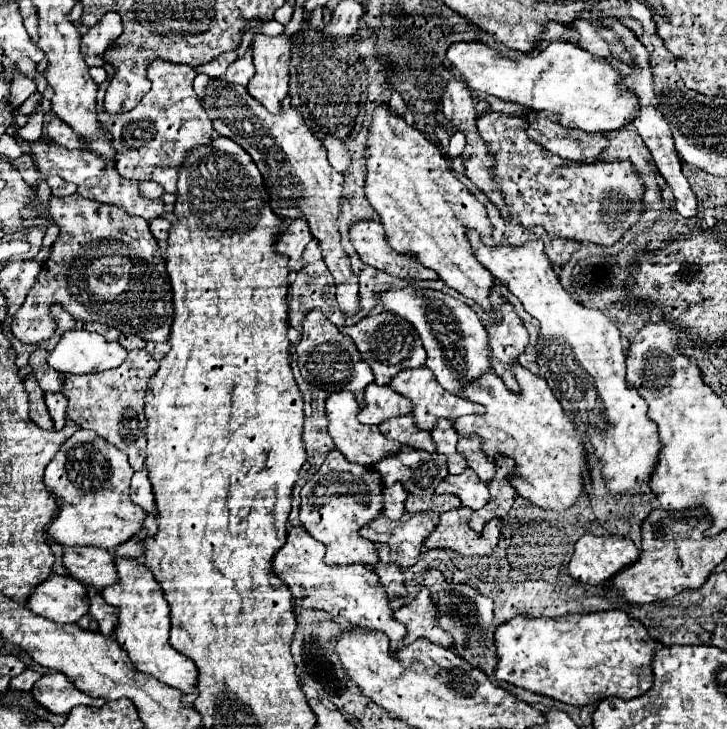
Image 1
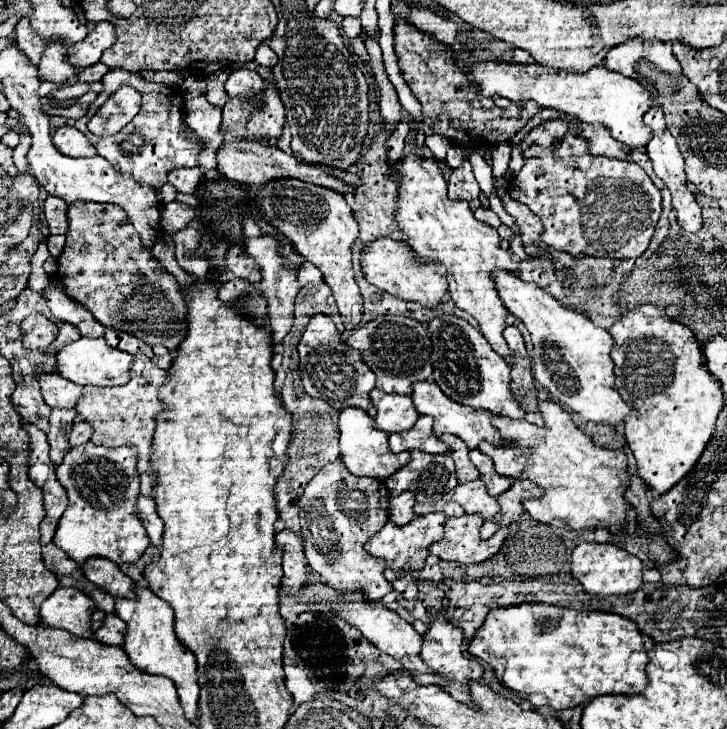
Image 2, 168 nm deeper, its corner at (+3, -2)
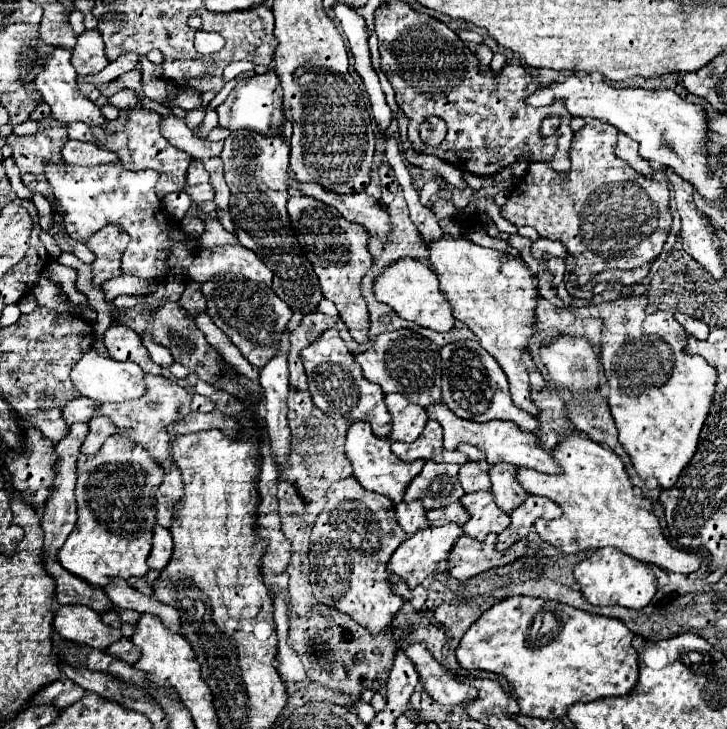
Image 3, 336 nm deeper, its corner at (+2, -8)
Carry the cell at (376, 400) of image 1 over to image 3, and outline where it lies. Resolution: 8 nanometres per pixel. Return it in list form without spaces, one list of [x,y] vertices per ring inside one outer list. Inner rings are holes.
[[[399,393],[385,395],[385,405],[387,405],[387,411],[391,413],[389,437],[393,441],[403,441],[403,443],[415,441],[421,435],[427,419],[429,419],[425,409],[415,403],[409,403]]]

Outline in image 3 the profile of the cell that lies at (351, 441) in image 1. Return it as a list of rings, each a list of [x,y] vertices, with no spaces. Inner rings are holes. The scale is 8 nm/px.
[[[365,421],[351,423],[351,427],[347,431],[347,439],[345,439],[345,455],[349,457],[349,461],[353,465],[353,475],[361,487],[375,491],[375,493],[381,493],[381,495],[387,495],[395,503],[403,501],[405,487],[411,483],[411,479],[415,475],[421,473],[423,463],[425,463],[421,459],[413,461],[413,463],[403,463],[401,459],[397,459],[391,451],[391,441],[377,437],[369,429],[369,423],[365,423]]]

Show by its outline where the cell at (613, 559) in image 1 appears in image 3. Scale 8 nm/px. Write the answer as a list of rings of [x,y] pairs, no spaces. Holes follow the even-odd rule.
[[[613,547],[597,549],[591,557],[577,563],[573,575],[581,587],[581,593],[591,605],[623,605],[631,609],[641,609],[653,599],[657,591],[655,573],[651,571],[651,567]]]

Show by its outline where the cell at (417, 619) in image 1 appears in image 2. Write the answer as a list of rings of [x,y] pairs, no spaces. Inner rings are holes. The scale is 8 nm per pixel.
[[[438,615],[436,619],[430,621],[430,629],[424,635],[424,645],[422,645],[420,655],[422,655],[424,663],[428,663],[428,667],[432,667],[436,673],[440,673],[452,681],[448,687],[444,687],[448,693],[452,693],[458,701],[472,705],[472,697],[470,697],[470,689],[468,689],[466,681],[480,681],[484,677],[484,667],[476,659],[464,659],[462,645],[464,645],[462,631],[458,627],[454,627],[452,623],[448,623],[442,615]]]

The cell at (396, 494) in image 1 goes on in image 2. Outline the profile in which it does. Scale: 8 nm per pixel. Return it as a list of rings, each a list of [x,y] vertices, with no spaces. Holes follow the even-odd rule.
[[[406,491],[404,495],[390,499],[390,519],[396,525],[402,527],[404,523],[410,523],[414,517],[416,517],[416,513],[414,513],[414,495],[412,493]]]

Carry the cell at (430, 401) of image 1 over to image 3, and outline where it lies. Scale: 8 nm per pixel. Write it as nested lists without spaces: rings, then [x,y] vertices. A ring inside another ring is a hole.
[[[443,403],[437,405],[429,405],[429,409],[425,409],[427,415],[435,421],[441,423],[443,427],[443,445],[445,449],[455,449],[461,443],[469,443],[475,445],[479,451],[485,453],[487,463],[495,465],[495,463],[511,463],[515,467],[527,467],[527,469],[535,469],[541,473],[561,473],[561,467],[555,465],[555,461],[551,459],[551,455],[539,447],[537,437],[533,437],[531,433],[525,433],[521,429],[517,429],[517,425],[513,425],[511,421],[485,421],[485,423],[475,423],[475,421],[465,421],[461,417],[457,417],[449,407],[445,407]]]

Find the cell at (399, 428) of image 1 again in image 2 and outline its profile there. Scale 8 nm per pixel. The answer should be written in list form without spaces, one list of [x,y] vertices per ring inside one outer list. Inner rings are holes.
[[[420,417],[412,431],[404,431],[400,435],[390,435],[390,449],[394,453],[422,449],[426,453],[448,453],[448,447],[434,437],[432,433],[432,417]]]

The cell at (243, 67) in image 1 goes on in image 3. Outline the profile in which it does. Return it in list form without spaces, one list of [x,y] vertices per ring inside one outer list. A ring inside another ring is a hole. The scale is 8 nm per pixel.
[[[267,71],[263,75],[253,75],[245,81],[239,81],[237,87],[229,93],[227,101],[217,107],[219,113],[219,125],[235,131],[235,129],[251,129],[261,135],[273,135],[281,133],[281,123],[283,123],[283,105],[281,105],[283,91],[279,87],[279,79],[275,71]]]

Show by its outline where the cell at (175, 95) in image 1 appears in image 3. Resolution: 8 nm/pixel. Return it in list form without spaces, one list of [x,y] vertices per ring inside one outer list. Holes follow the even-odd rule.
[[[141,99],[133,109],[121,109],[119,117],[109,121],[105,125],[103,133],[97,133],[95,143],[101,149],[113,151],[119,157],[121,167],[129,171],[139,171],[139,169],[155,169],[159,173],[159,181],[155,187],[155,193],[159,199],[163,199],[167,193],[181,191],[187,183],[187,167],[191,163],[191,157],[173,145],[161,135],[161,115],[155,111],[147,111],[141,107]]]

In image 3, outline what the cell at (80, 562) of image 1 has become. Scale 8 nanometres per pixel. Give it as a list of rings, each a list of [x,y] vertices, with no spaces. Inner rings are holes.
[[[119,577],[119,579],[109,581],[109,585],[103,587],[103,591],[105,591],[107,597],[113,601],[115,607],[133,609],[133,611],[137,611],[137,613],[157,615],[157,617],[161,617],[161,621],[163,621],[165,625],[171,625],[173,631],[181,633],[177,609],[173,609],[171,605],[165,605],[165,603],[159,603],[159,601],[153,599],[153,597],[147,597],[147,595],[139,593],[137,589],[129,587],[125,579]]]

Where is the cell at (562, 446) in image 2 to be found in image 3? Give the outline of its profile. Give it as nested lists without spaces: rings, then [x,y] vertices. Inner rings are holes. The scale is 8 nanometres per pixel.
[[[583,431],[579,433],[567,433],[567,437],[563,437],[557,447],[551,451],[553,459],[557,461],[557,465],[563,467],[563,473],[559,475],[547,475],[547,473],[539,473],[539,471],[529,471],[529,469],[521,469],[517,467],[517,479],[519,485],[529,491],[531,495],[543,495],[549,497],[551,501],[555,501],[561,509],[563,515],[559,519],[541,519],[535,521],[535,531],[539,533],[539,537],[543,541],[549,541],[551,545],[555,545],[557,549],[561,549],[563,553],[579,553],[585,549],[599,549],[599,547],[615,547],[619,551],[623,551],[625,555],[637,559],[637,561],[645,561],[645,563],[653,563],[665,571],[671,573],[693,573],[699,569],[701,565],[701,557],[695,553],[687,553],[687,551],[679,551],[677,547],[673,547],[661,533],[659,521],[655,517],[655,513],[651,511],[651,501],[645,497],[637,497],[635,489],[629,481],[629,475],[625,471],[625,465],[621,461],[621,457],[611,451],[609,447],[603,447],[601,443],[595,443],[593,439],[589,439]]]

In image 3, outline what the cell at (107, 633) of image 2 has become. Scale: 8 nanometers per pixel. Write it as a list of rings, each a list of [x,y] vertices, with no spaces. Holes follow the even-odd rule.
[[[121,637],[121,641],[115,641],[113,645],[109,645],[107,649],[105,649],[109,655],[115,655],[115,657],[119,657],[121,661],[125,661],[125,663],[129,663],[129,665],[133,665],[137,659],[139,659],[139,649],[131,643],[131,639],[127,639],[127,637]]]

